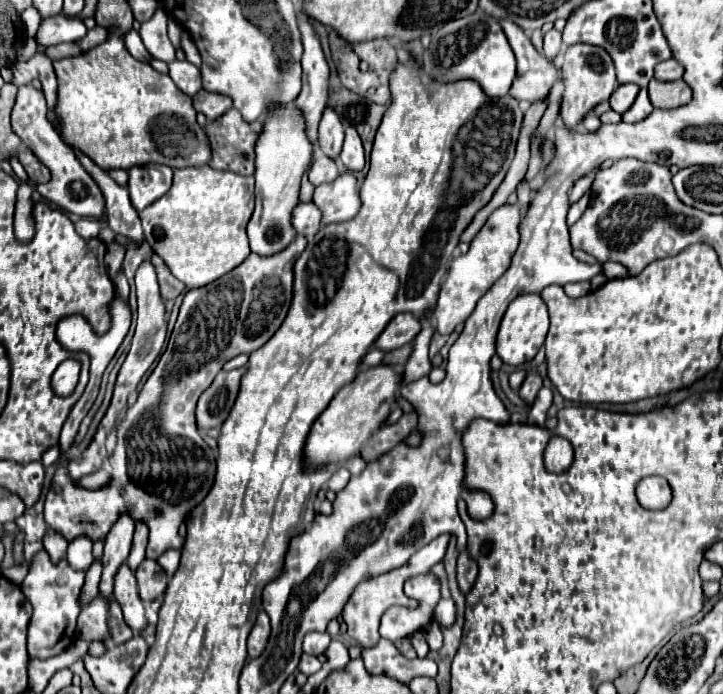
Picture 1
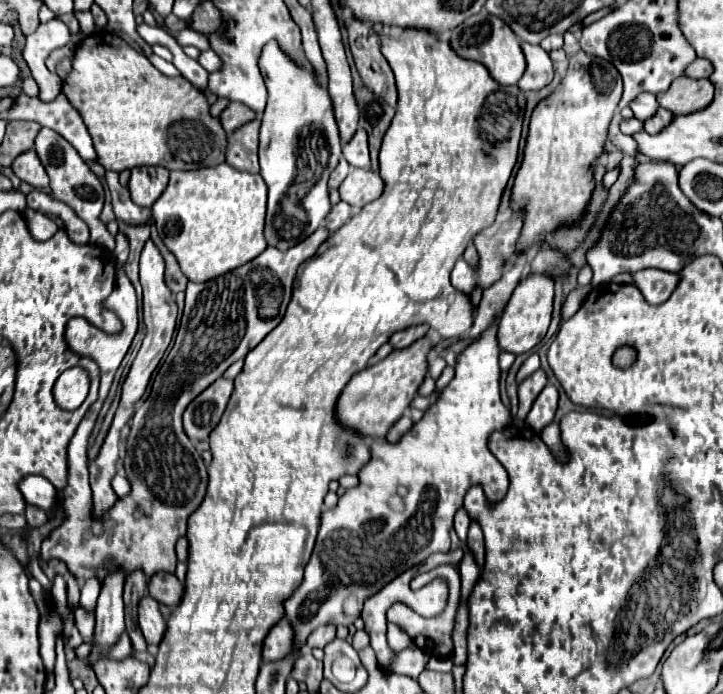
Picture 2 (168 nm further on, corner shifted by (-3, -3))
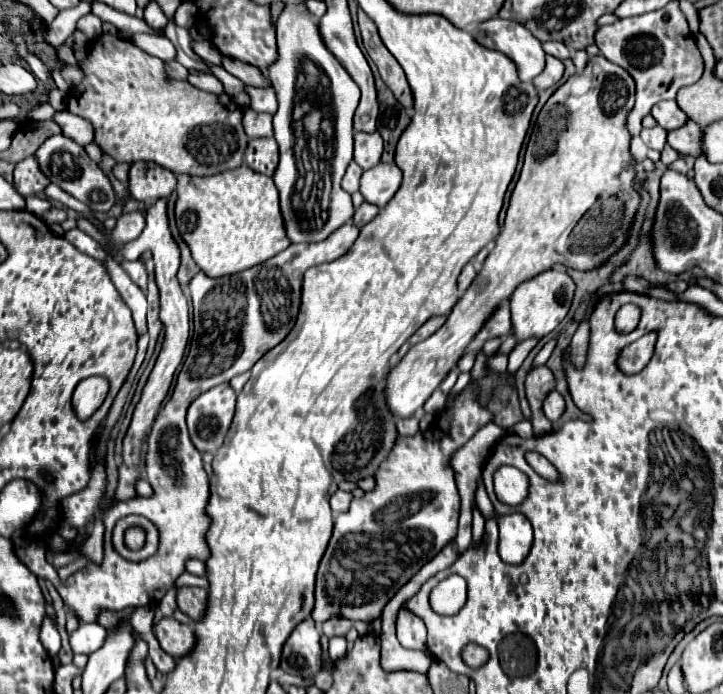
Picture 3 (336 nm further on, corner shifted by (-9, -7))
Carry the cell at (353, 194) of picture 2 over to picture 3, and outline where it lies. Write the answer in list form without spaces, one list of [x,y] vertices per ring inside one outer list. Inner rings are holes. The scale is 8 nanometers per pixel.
[[[379,163],[361,175],[361,195],[367,203],[385,207],[401,185],[401,171],[395,163]]]

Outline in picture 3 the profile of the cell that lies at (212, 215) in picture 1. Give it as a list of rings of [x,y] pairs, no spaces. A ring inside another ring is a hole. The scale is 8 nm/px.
[[[241,165],[231,171],[223,171],[211,177],[191,177],[177,175],[177,201],[175,201],[175,223],[179,235],[191,249],[191,257],[197,267],[207,277],[233,275],[243,269],[259,265],[289,245],[289,239],[283,231],[283,221],[279,215],[279,195],[271,177],[259,175],[247,165]]]

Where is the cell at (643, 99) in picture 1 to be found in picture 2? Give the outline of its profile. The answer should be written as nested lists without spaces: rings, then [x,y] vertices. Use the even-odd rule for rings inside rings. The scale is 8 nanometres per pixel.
[[[659,109],[655,117],[651,117],[651,119],[645,121],[645,131],[651,133],[651,135],[655,135],[657,131],[663,131],[673,121],[673,117],[675,115],[669,109]]]

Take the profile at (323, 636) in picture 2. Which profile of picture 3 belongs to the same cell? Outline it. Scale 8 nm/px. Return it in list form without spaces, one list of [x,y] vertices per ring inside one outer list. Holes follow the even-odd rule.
[[[335,617],[335,619],[329,619],[327,623],[323,623],[323,635],[325,637],[345,637],[345,633],[351,629],[351,621],[347,621],[347,619],[339,619],[339,617]]]

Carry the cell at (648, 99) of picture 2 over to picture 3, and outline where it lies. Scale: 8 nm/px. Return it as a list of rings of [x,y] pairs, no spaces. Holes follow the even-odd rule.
[[[659,101],[651,109],[651,115],[655,117],[657,125],[661,125],[667,131],[671,131],[675,127],[681,127],[687,121],[687,115],[677,107],[675,101]]]

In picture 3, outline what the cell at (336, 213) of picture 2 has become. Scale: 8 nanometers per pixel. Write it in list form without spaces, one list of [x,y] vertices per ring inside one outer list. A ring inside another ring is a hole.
[[[361,203],[361,207],[355,209],[355,215],[353,215],[351,221],[353,221],[355,227],[361,229],[365,223],[369,223],[369,221],[377,215],[377,211],[379,211],[379,209],[377,209],[375,205],[371,205],[371,203]]]

